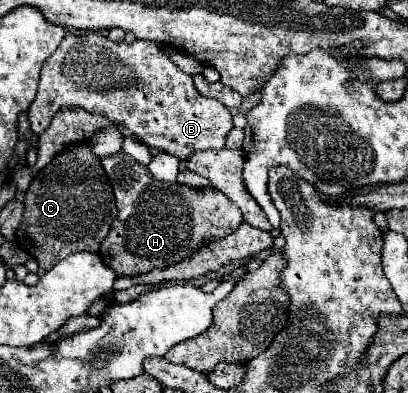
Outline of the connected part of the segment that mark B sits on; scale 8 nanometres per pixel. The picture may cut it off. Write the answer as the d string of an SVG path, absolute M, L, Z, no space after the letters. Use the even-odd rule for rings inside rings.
M98 33L66 35L62 45L46 59L38 95L28 109L34 133L42 133L62 109L84 109L118 121L148 147L162 149L178 159L190 159L196 151L222 149L232 129L230 109L196 91L192 75L178 69L154 41L114 43Z

